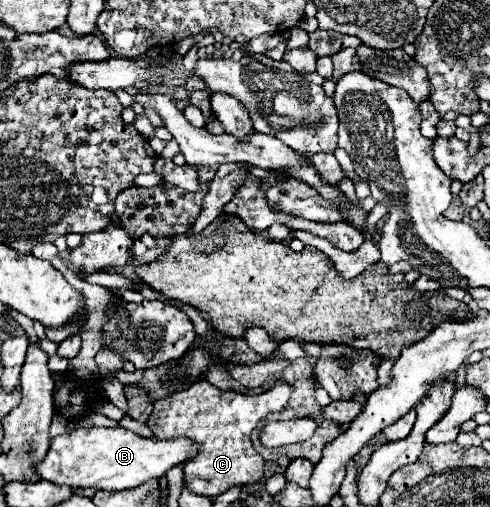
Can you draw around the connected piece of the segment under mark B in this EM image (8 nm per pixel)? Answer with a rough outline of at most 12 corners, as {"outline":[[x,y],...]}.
{"outline":[[125,428],[55,436],[37,472],[71,488],[127,490],[195,456],[187,438]]}

